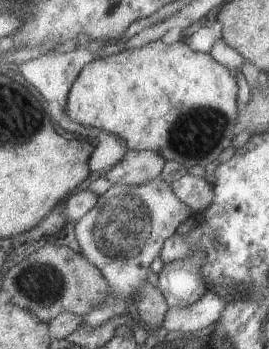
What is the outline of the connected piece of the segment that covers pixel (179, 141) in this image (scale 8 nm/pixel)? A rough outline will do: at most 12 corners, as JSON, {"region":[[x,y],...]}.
{"region":[[157,39],[87,63],[66,108],[187,168],[240,132],[237,77]]}

